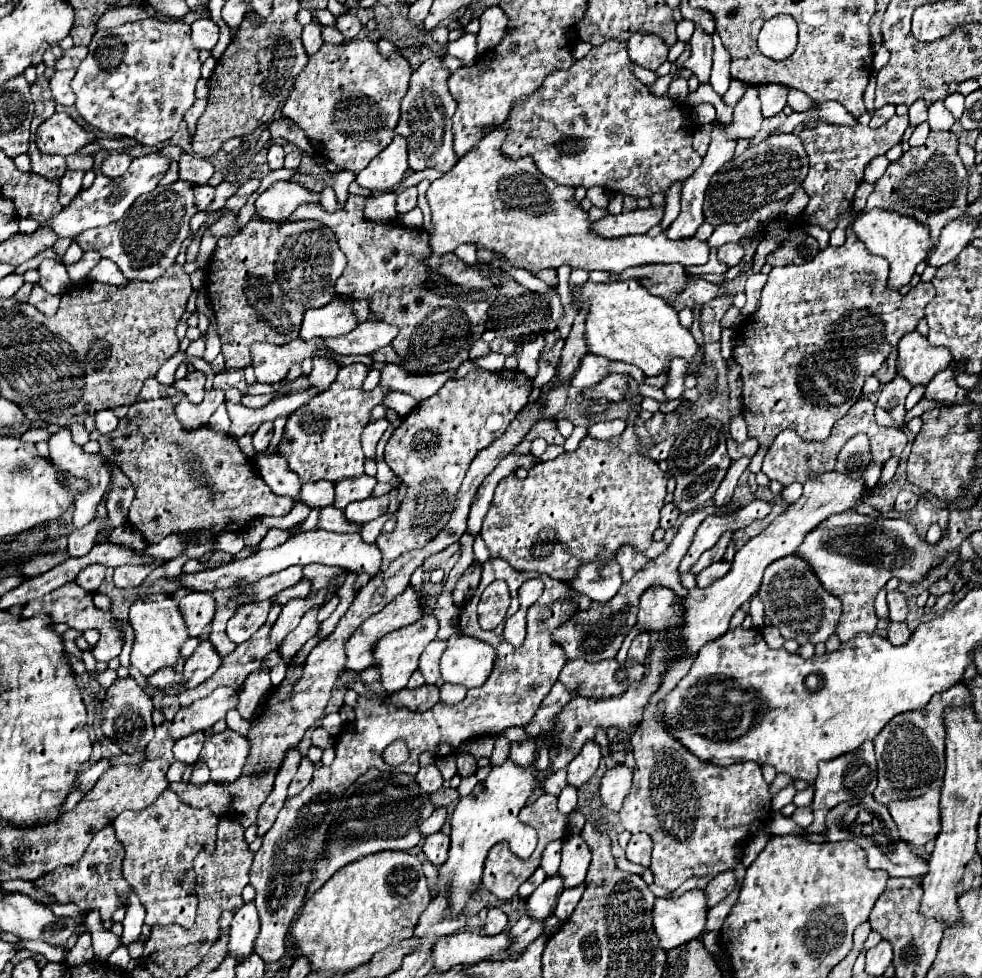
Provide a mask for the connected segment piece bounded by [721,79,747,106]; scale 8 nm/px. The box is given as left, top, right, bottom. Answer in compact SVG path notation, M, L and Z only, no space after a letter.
M733 79L725 96L721 96L721 98L723 98L723 102L725 102L727 106L735 106L737 100L743 96L745 90L747 90L747 86L743 86L743 82Z

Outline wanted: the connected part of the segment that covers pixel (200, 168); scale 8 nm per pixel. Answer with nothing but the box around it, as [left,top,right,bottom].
[179,154,215,186]

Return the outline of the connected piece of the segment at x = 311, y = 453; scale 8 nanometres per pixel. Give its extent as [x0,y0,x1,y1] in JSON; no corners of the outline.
[277,364,391,482]

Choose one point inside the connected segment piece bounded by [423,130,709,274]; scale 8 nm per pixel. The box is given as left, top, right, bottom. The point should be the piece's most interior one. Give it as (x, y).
(510, 208)

